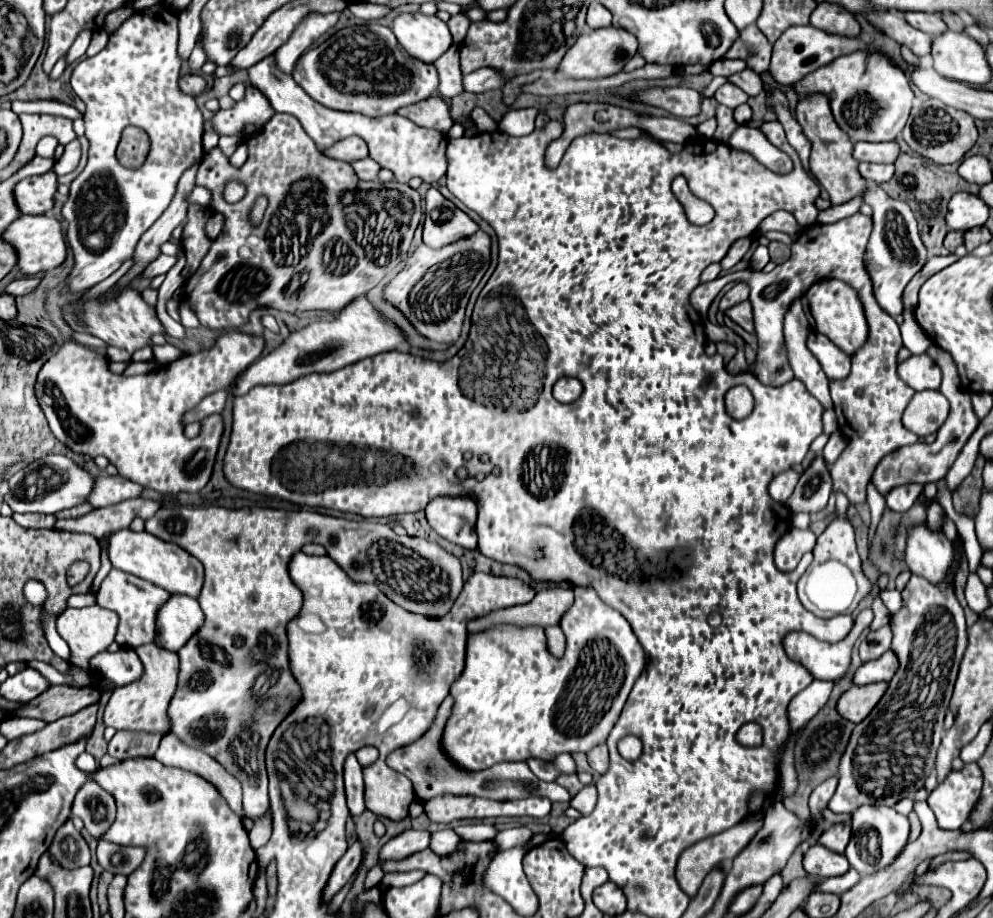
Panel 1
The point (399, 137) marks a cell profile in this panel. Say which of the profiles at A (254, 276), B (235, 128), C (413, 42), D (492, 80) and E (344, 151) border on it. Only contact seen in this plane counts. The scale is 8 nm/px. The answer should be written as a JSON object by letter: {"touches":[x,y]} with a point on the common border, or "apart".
{"A":{"touches":[302,127]},"B":{"touches":[263,96]},"C":"apart","D":"apart","E":{"touches":[347,137]}}

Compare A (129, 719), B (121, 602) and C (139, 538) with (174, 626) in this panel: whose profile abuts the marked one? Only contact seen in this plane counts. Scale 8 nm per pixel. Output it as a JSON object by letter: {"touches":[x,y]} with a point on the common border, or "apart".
{"A":{"touches":[164,648]},"B":{"touches":[157,617]},"C":{"touches":[184,594]}}

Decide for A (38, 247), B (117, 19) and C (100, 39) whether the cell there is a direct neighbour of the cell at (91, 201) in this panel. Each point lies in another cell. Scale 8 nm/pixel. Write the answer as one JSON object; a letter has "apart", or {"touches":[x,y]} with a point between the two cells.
{"A":{"touches":[63,234]},"B":{"touches":[120,24]},"C":{"touches":[100,50]}}

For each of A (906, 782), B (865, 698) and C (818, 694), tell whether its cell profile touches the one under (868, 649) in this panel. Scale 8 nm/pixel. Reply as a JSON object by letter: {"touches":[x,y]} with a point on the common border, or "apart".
{"A":{"touches":[892,635]},"B":"apart","C":"apart"}

